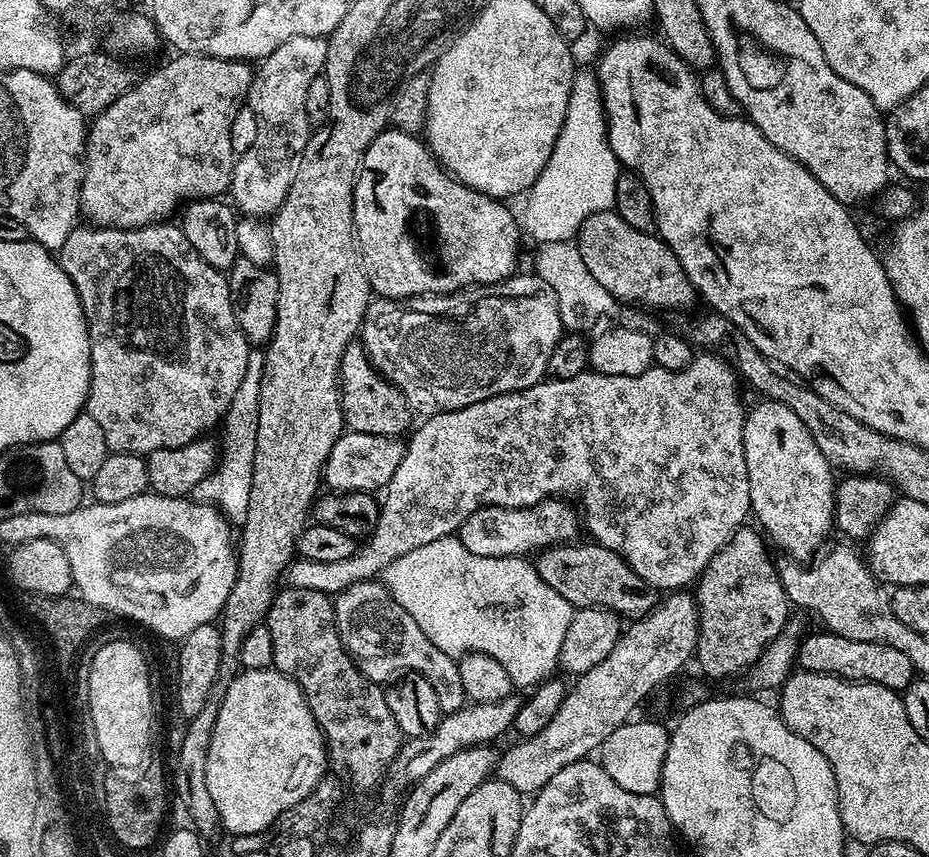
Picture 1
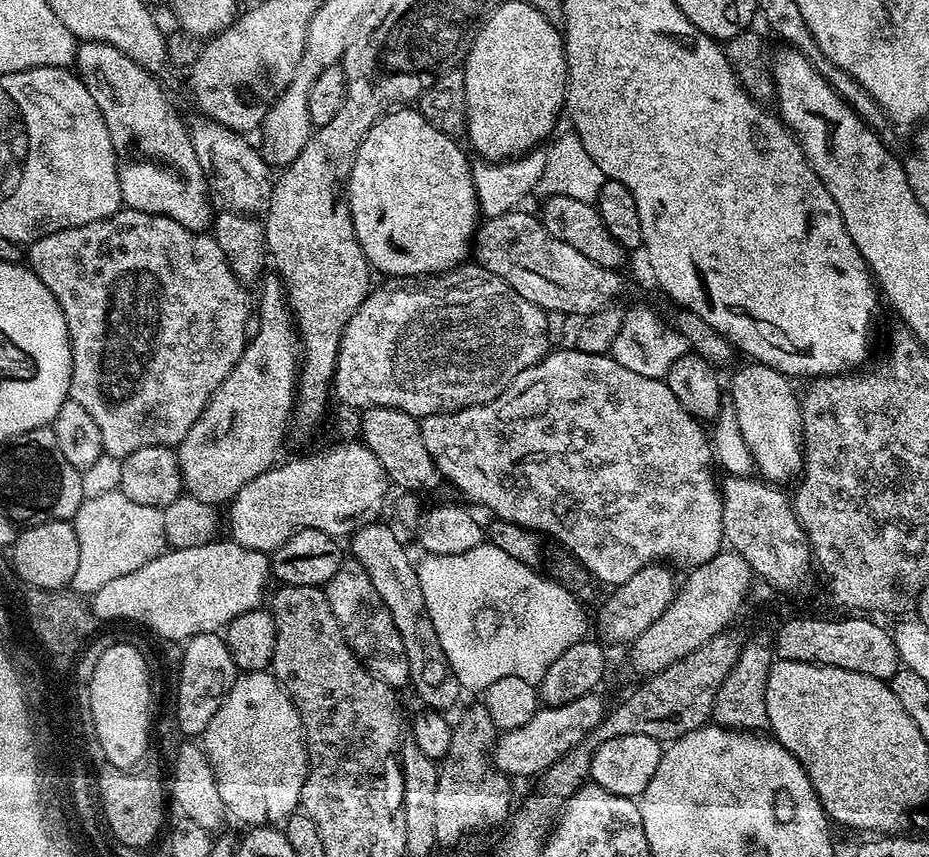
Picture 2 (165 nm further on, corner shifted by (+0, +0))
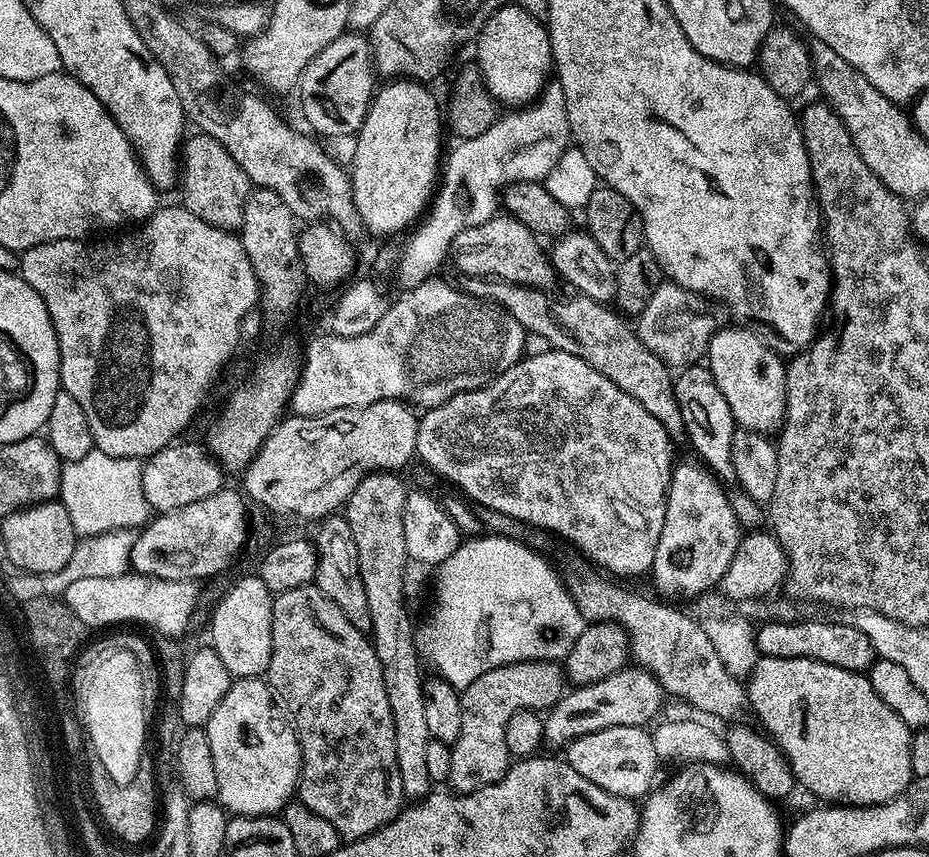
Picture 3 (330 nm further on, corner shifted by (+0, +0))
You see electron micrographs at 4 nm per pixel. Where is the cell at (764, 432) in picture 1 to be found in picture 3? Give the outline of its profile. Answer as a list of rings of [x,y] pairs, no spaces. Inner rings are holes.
[[[731,326],[732,328],[721,327],[708,342],[706,353],[706,367],[718,382],[718,390],[722,390],[722,398],[730,405],[730,414],[736,419],[740,428],[751,432],[763,432],[772,434],[784,423],[786,414],[786,364],[777,353],[773,352],[756,333],[743,326]]]

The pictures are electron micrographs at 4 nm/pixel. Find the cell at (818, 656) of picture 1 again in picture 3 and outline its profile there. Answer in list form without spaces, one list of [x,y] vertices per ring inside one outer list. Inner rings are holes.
[[[803,620],[795,622],[764,622],[754,633],[756,650],[760,656],[770,658],[802,658],[803,660],[817,660],[830,666],[838,666],[842,670],[850,670],[861,674],[867,673],[877,659],[874,646],[851,628],[848,624],[837,622],[827,624],[824,620]]]

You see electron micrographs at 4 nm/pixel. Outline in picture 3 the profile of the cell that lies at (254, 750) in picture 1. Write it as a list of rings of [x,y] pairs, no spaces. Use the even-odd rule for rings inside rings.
[[[240,678],[226,690],[226,698],[218,702],[218,710],[210,714],[206,731],[210,738],[210,754],[214,754],[214,770],[218,773],[219,803],[238,816],[270,816],[279,813],[293,799],[300,783],[300,743],[296,729],[285,709],[276,705],[277,697],[260,678]]]

